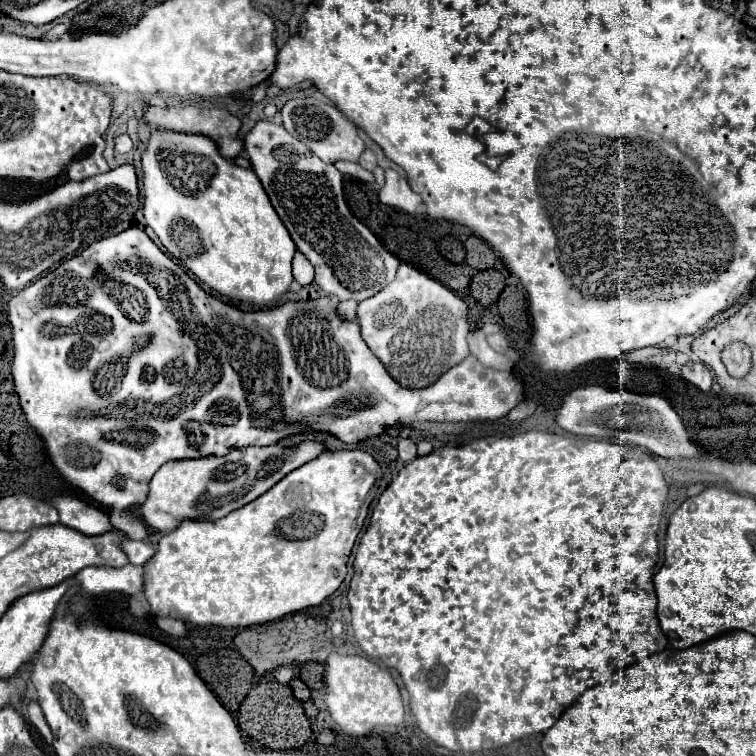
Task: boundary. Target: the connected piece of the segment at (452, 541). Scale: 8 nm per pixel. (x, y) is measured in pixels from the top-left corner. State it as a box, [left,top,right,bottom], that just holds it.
[348,431,668,753]

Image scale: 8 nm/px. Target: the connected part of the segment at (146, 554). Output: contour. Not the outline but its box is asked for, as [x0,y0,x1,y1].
[124,541,156,565]

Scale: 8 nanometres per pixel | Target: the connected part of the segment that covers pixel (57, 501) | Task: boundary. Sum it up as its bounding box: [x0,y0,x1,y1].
[50,495,112,535]

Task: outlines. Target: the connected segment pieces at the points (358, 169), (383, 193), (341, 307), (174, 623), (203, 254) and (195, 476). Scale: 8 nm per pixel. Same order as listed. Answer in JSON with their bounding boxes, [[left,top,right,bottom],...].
[[334,161,374,183],[378,169,422,213],[336,301,358,321],[156,617,188,637],[142,133,296,309],[140,441,328,533]]

